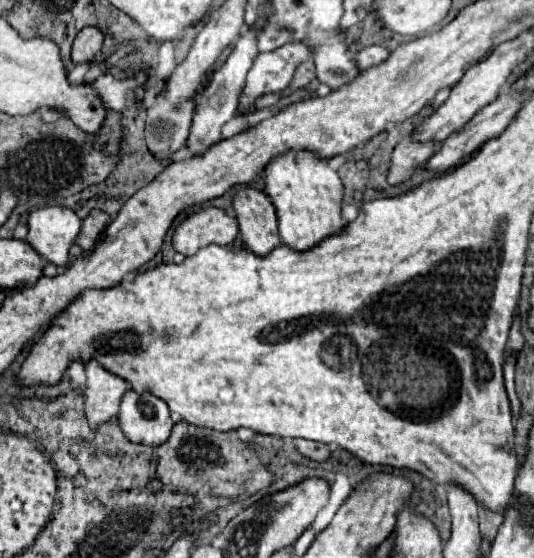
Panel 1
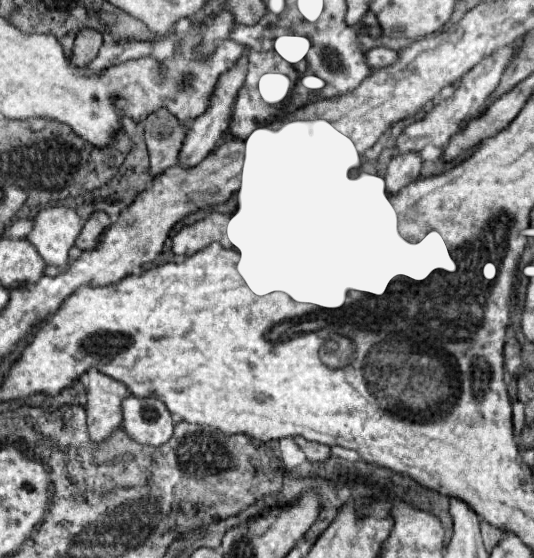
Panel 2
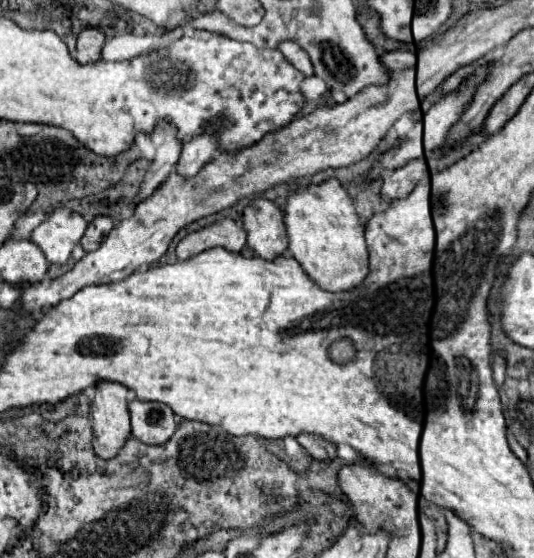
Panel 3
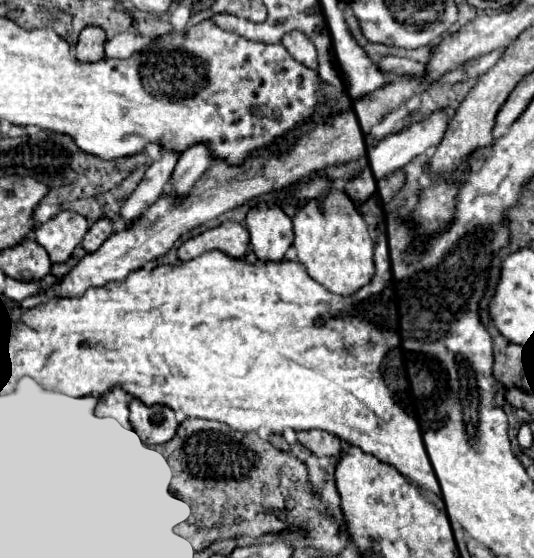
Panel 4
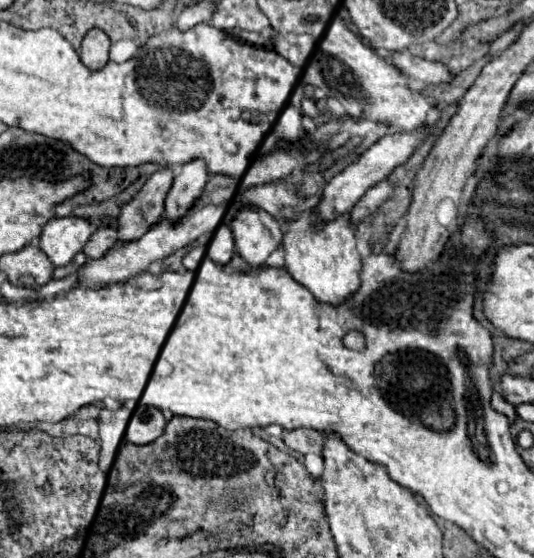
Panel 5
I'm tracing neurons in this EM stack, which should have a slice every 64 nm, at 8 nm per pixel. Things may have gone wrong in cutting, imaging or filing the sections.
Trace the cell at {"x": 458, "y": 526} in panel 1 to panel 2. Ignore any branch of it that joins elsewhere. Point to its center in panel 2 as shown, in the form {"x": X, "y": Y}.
{"x": 466, "y": 556}

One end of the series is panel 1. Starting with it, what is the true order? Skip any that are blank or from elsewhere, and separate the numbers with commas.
1, 2, 3, 4, 5

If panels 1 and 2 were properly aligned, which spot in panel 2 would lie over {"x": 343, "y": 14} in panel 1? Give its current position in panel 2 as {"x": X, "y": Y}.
{"x": 343, "y": 14}

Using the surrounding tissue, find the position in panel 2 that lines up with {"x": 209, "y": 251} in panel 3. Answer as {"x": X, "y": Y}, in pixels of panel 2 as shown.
{"x": 206, "y": 251}

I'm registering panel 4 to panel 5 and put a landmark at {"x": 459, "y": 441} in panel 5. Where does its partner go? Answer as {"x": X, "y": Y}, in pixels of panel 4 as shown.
{"x": 455, "y": 445}

